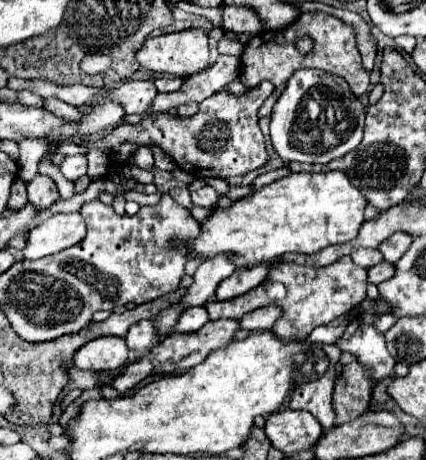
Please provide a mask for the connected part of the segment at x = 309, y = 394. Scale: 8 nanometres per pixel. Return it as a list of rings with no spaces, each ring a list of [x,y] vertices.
[[[324,345],[329,358],[328,369],[320,379],[312,379],[298,387],[290,397],[290,409],[300,409],[312,413],[324,429],[334,427],[334,409],[332,409],[332,391],[334,391],[336,372],[335,365],[342,351],[336,345]]]

